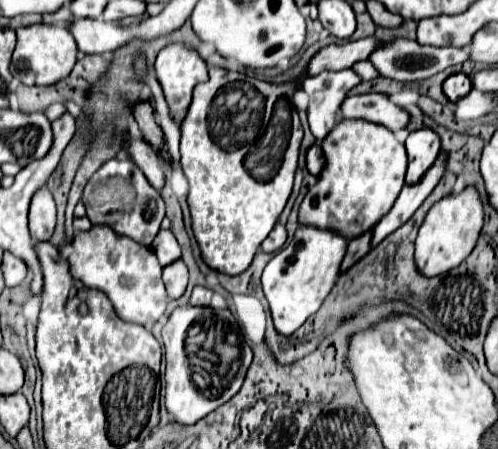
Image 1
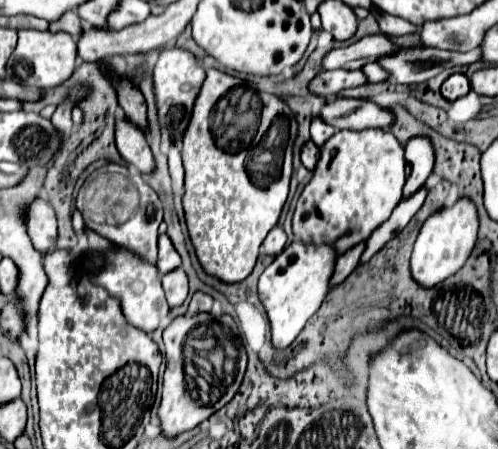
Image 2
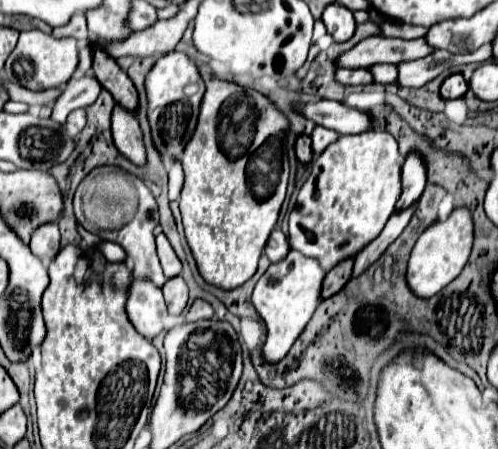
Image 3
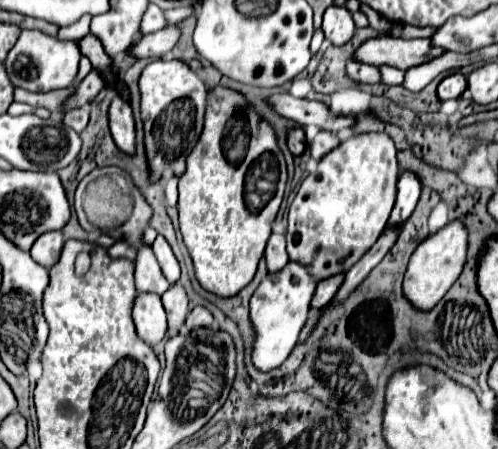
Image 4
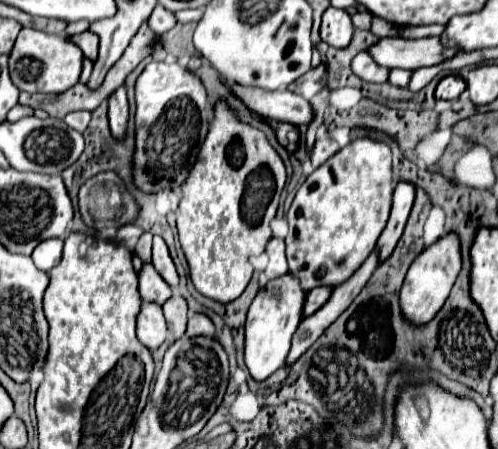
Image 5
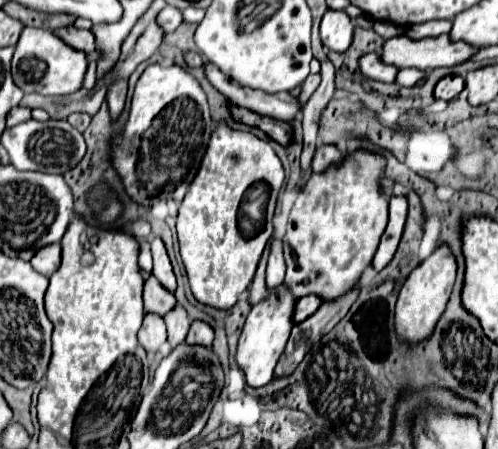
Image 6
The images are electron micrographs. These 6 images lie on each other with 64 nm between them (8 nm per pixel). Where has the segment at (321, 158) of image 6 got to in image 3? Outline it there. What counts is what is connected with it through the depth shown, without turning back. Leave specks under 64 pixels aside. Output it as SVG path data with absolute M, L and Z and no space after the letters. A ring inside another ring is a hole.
M316 126L314 132L312 132L312 152L314 152L314 156L320 156L320 152L324 152L324 148L328 148L328 144L332 144L332 140L336 140L338 136L340 136L338 132Z

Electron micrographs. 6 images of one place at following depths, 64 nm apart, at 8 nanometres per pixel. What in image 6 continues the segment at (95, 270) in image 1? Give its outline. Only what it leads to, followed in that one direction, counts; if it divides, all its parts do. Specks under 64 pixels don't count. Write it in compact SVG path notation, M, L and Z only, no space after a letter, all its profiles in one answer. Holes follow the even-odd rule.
M146 314L144 324L138 332L138 342L148 354L156 354L158 348L166 342L166 324L156 314Z

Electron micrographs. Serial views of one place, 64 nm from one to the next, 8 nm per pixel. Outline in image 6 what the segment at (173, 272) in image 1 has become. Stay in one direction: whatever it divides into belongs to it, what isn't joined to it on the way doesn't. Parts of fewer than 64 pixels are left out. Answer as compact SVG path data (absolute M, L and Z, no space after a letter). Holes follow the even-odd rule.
M178 304L172 312L166 314L164 322L166 322L166 326L168 326L168 342L170 342L170 348L176 348L178 344L184 342L184 338L186 338L186 334L188 334L190 318L188 318L186 310Z

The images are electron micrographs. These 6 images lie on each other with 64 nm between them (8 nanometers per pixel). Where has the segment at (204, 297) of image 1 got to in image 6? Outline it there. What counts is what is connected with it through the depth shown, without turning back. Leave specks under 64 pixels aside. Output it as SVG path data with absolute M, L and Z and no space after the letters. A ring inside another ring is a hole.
M192 322L190 326L190 332L188 332L188 338L186 342L192 344L192 346L212 346L212 340L214 340L214 330L204 324L204 322Z

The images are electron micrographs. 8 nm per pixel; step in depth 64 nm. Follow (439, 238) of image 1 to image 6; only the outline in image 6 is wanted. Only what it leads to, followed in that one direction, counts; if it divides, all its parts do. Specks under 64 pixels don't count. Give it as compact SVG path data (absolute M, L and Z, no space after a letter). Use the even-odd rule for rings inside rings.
M438 246L428 260L424 260L416 270L412 270L412 274L408 276L408 280L400 290L394 316L396 334L402 344L420 344L432 336L440 316L444 314L446 302L454 286L454 278L456 278L456 260L450 254L448 246Z

